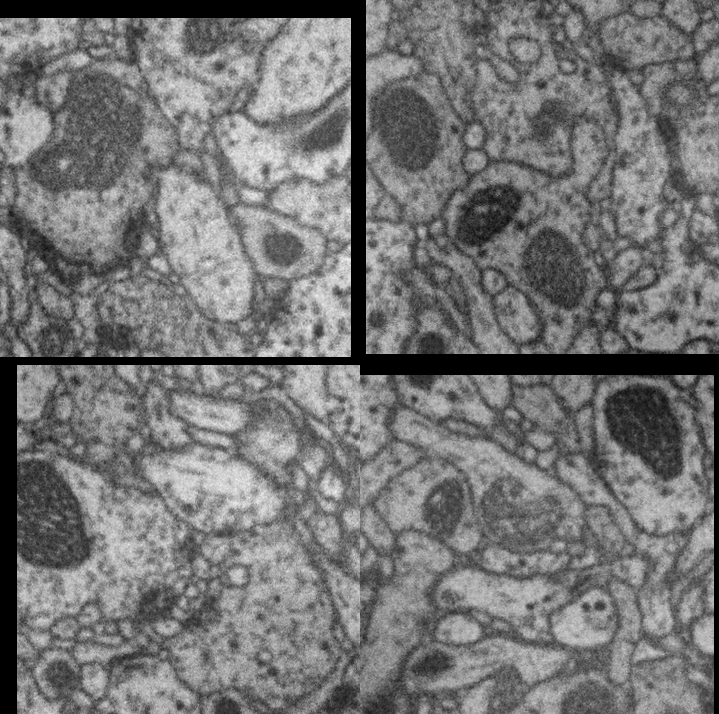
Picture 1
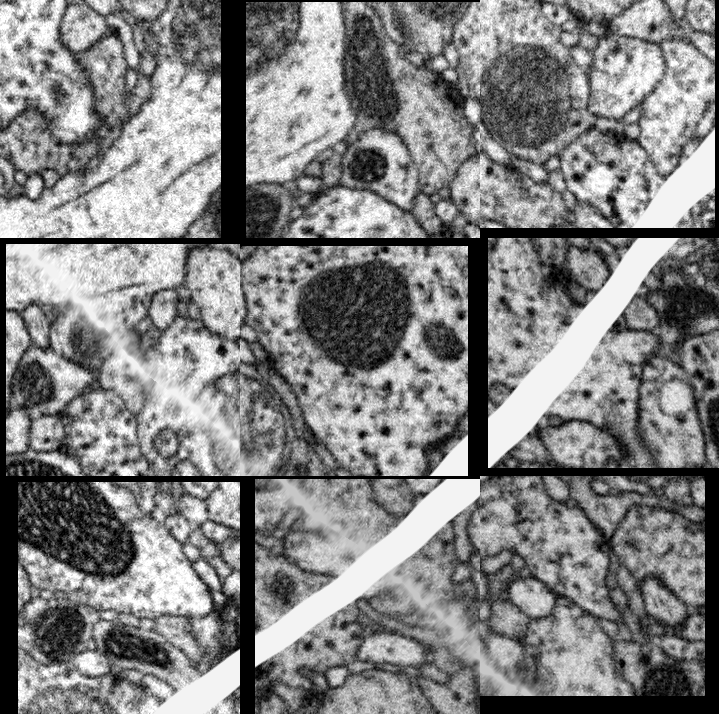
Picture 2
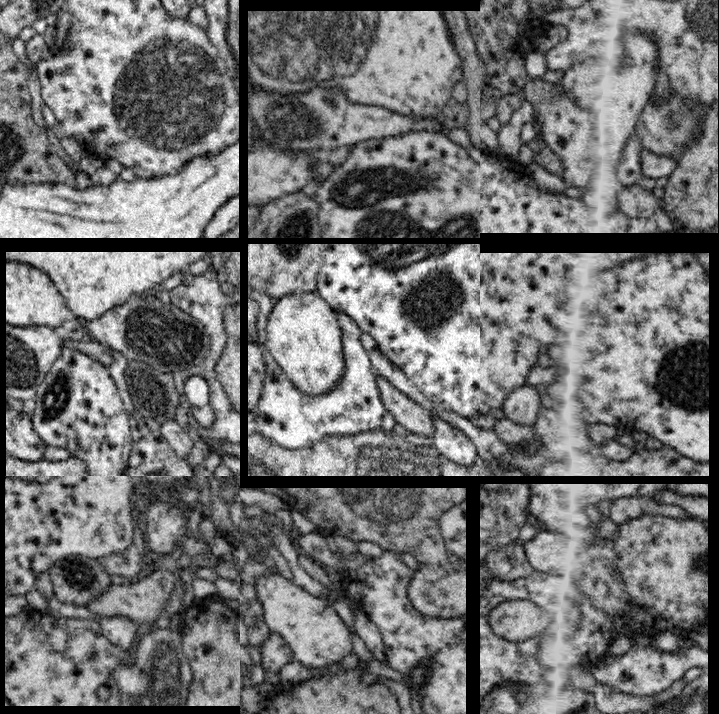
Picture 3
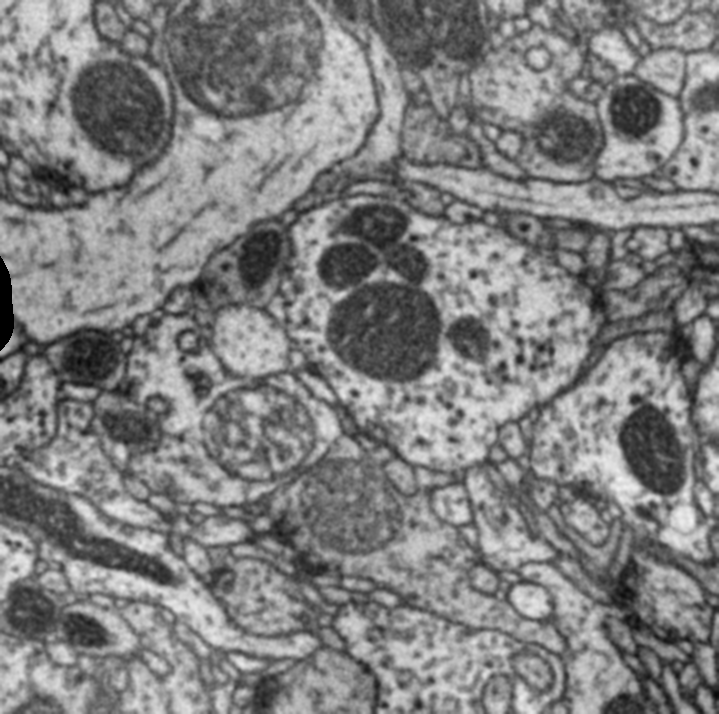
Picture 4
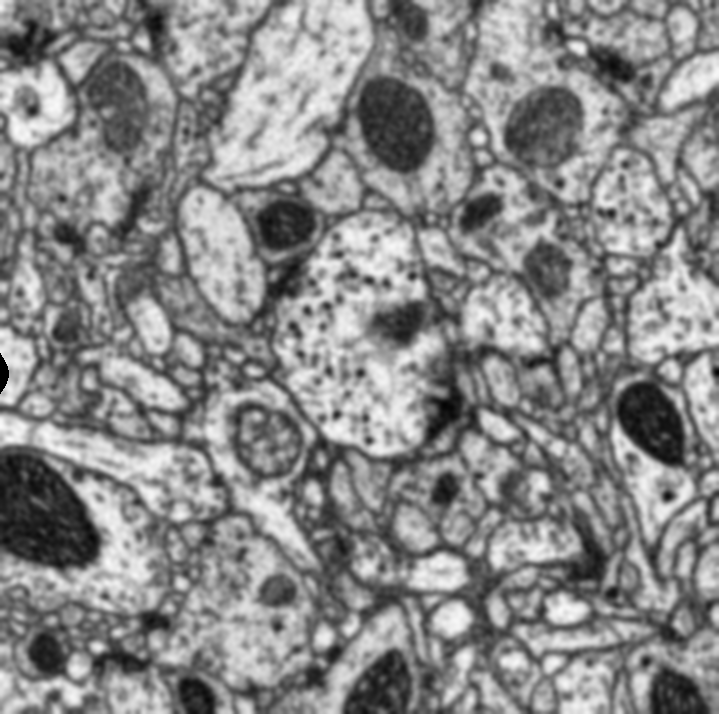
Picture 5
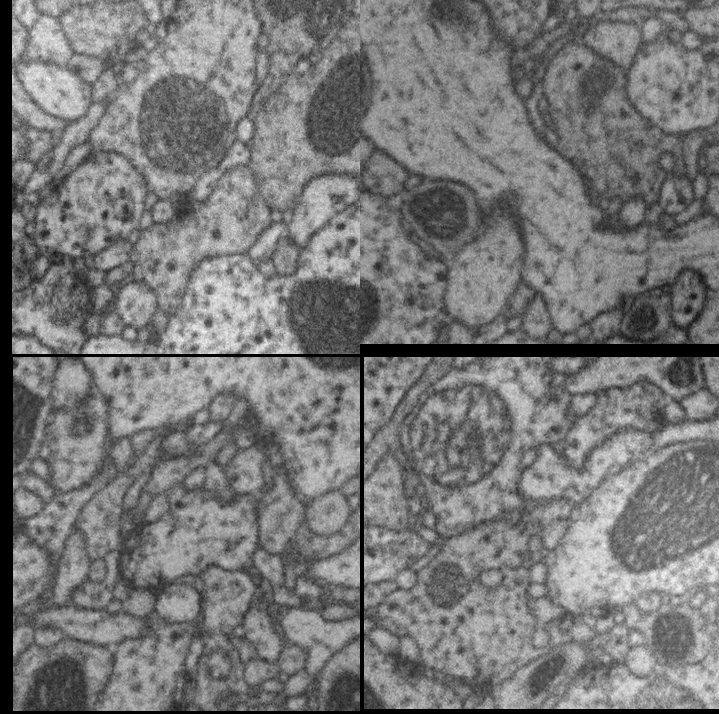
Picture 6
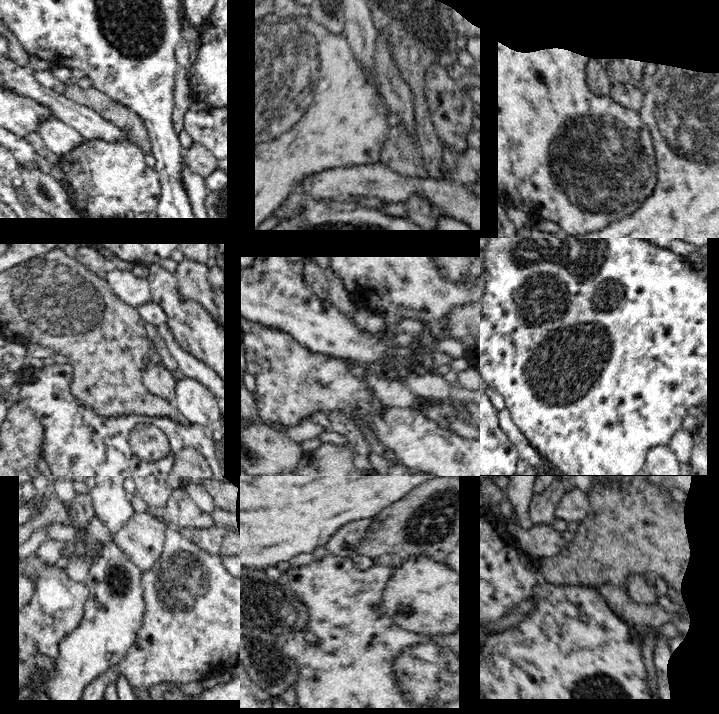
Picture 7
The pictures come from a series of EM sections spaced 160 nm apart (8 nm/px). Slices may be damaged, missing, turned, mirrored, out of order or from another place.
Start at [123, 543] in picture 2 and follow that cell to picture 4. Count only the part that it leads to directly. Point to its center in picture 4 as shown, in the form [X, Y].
[102, 557]

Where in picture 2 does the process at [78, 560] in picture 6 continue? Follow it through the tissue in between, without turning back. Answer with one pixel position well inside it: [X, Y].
[659, 602]

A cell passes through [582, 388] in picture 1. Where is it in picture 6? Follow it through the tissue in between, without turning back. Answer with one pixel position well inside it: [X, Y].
[134, 305]

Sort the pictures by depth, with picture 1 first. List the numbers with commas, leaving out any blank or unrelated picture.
1, 5, 6, 2, 4, 7, 3

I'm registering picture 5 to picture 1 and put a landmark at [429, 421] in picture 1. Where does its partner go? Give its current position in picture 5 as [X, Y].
[435, 404]

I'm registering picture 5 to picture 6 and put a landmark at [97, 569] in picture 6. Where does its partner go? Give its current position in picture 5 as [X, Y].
[633, 573]

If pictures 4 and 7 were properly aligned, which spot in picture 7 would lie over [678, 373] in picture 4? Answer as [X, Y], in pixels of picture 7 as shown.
[629, 652]

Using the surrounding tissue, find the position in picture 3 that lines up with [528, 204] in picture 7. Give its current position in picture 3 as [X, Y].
[96, 143]

